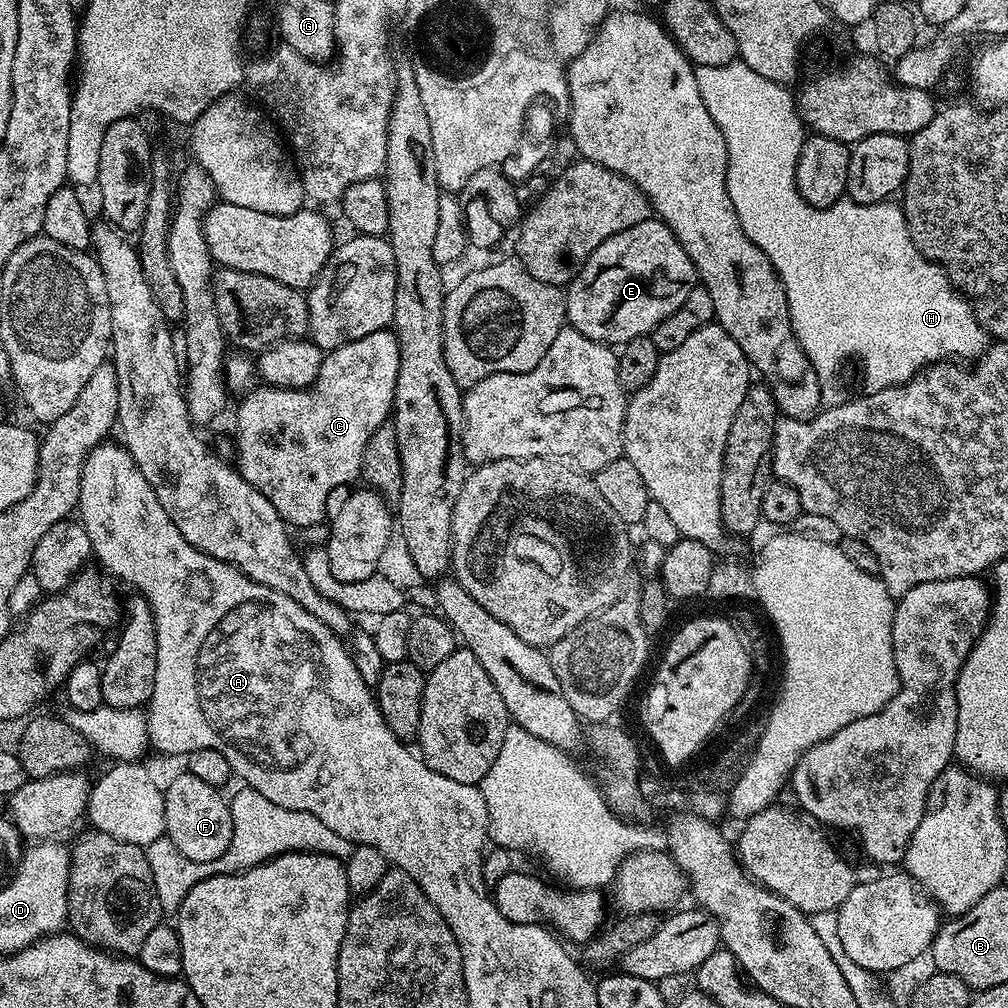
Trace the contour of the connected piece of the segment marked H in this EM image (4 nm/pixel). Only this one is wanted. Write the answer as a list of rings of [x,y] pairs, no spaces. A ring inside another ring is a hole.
[[[739,58],[731,60],[726,66],[695,65],[694,83],[698,86],[700,100],[706,102],[708,116],[714,118],[716,130],[722,134],[724,139],[724,155],[726,157],[724,190],[732,203],[732,211],[738,214],[740,229],[746,234],[748,243],[753,244],[756,249],[764,253],[764,259],[772,263],[772,269],[780,277],[780,285],[784,288],[784,293],[786,294],[792,329],[806,354],[806,358],[810,358],[810,366],[814,366],[814,374],[818,374],[820,399],[825,405],[842,404],[846,399],[844,388],[840,385],[840,367],[847,360],[860,360],[860,376],[864,379],[863,391],[869,393],[904,384],[910,378],[917,376],[929,364],[938,364],[951,360],[956,362],[975,362],[988,351],[990,337],[985,332],[984,327],[977,322],[976,316],[972,312],[970,305],[968,305],[967,300],[949,282],[948,275],[934,261],[927,260],[918,250],[918,246],[912,244],[908,223],[904,217],[904,209],[899,203],[859,204],[853,200],[841,198],[828,208],[815,208],[805,202],[796,185],[796,167],[798,166],[800,151],[806,139],[806,125],[800,119],[793,93],[788,93],[789,89],[785,85],[770,82],[770,78],[762,78],[762,74],[758,74],[755,70],[750,70],[750,66],[746,66]]]

